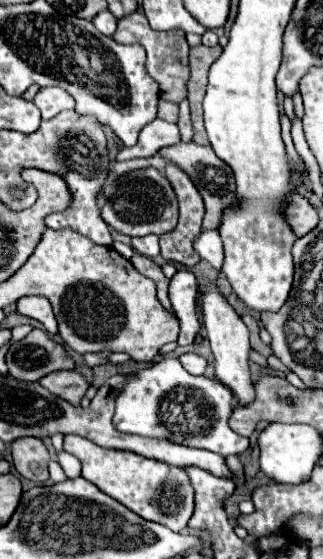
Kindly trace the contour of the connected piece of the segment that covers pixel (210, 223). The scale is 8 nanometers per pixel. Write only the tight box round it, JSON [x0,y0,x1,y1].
[160,143,238,231]

